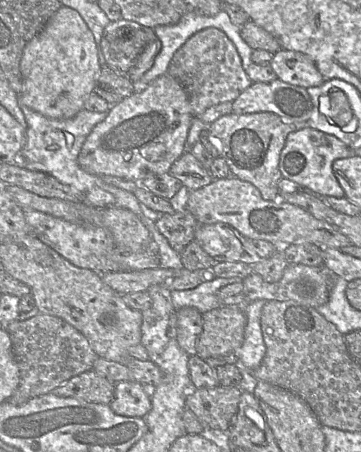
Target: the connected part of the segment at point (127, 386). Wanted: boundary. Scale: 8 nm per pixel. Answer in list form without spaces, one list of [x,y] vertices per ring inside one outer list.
[[[135,380],[119,382],[109,405],[117,415],[144,418],[152,408],[150,390]]]

